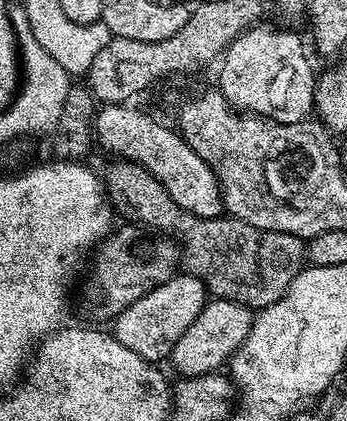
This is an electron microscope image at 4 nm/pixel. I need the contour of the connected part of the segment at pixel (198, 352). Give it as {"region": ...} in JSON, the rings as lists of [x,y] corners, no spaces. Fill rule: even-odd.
{"region":[[[206,299],[203,310],[199,310],[199,318],[187,326],[183,338],[175,342],[171,365],[178,377],[202,376],[208,372],[221,372],[233,359],[233,355],[245,344],[247,334],[253,325],[254,309],[243,306],[239,302]]]}

